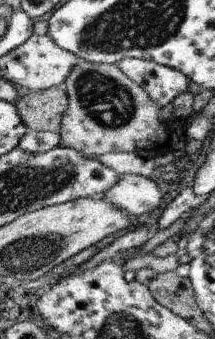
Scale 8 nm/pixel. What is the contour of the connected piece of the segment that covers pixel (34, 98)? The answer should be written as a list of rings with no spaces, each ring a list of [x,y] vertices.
[[[50,87],[29,91],[29,94],[19,97],[16,110],[27,130],[58,132],[67,106],[68,99],[62,87]]]

